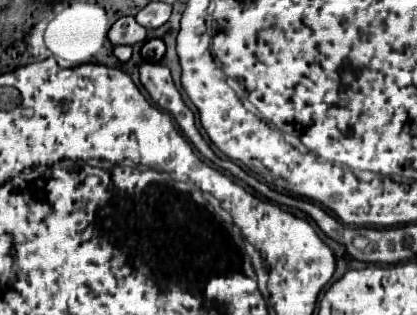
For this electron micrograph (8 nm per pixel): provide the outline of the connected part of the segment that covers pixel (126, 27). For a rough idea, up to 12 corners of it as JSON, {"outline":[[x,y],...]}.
{"outline":[[133,16],[119,18],[109,30],[113,46],[133,46],[145,40]]}

